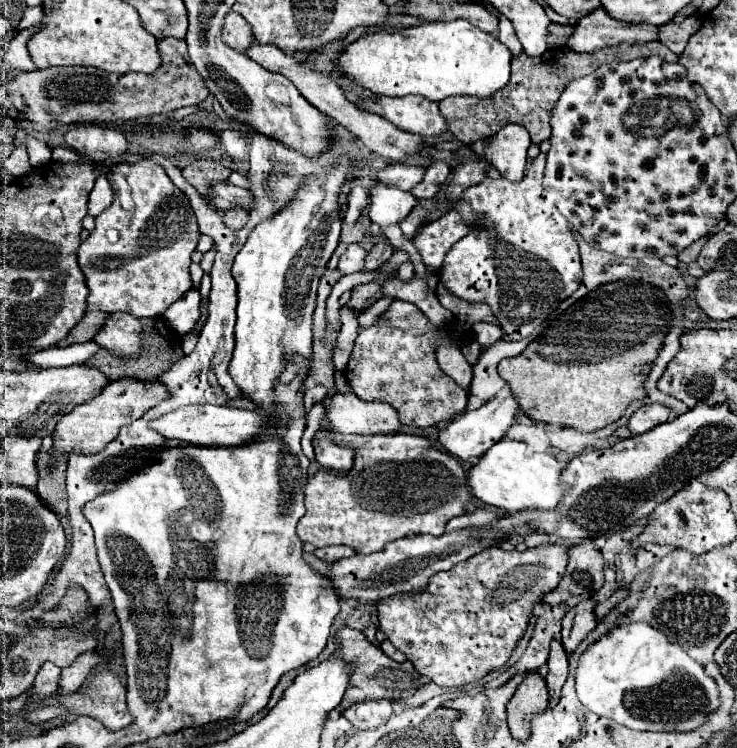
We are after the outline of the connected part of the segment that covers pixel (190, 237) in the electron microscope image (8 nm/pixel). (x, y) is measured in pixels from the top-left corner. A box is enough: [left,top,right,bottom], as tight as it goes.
[78,158,200,318]

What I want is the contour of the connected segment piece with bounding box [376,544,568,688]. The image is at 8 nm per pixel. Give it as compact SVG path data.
M552 544L528 548L524 552L518 550L506 552L502 548L480 552L468 558L466 562L452 566L448 572L434 574L424 590L412 590L408 594L388 596L376 602L378 628L430 682L442 688L470 684L508 662L512 648L516 648L518 640L522 638L530 622L534 604L538 604L542 596L560 582L564 566L568 564L566 554L568 546L552 546Z

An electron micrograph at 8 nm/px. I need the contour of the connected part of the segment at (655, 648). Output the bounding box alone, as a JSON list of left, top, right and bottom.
[576,622,720,730]

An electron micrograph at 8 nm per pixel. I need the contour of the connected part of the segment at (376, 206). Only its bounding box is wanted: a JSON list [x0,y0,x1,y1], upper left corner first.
[370,180,418,226]

